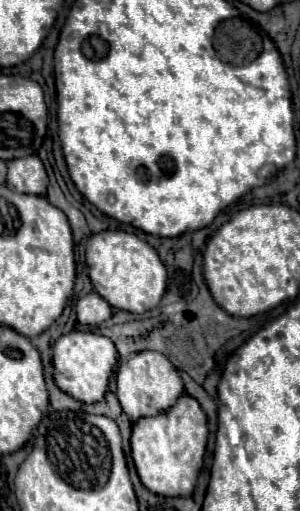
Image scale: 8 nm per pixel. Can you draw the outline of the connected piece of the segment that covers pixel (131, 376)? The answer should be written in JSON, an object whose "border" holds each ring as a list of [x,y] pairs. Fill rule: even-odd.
{"border":[[[150,350],[138,352],[126,364],[122,364],[116,374],[116,384],[118,384],[116,394],[122,404],[122,410],[126,412],[126,416],[132,422],[136,422],[142,416],[156,416],[156,414],[168,410],[170,406],[176,404],[176,400],[184,392],[182,378],[180,378],[178,370],[170,364],[170,360],[164,354],[150,352]]]}

